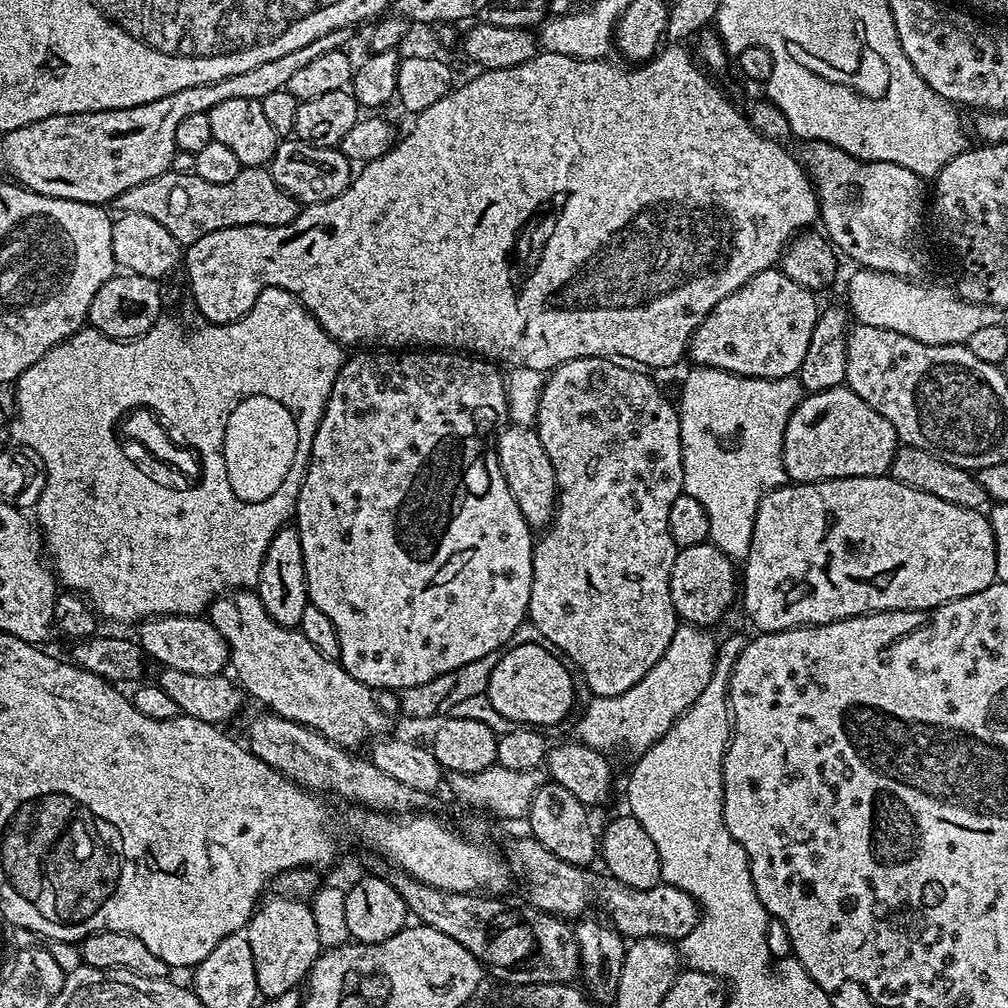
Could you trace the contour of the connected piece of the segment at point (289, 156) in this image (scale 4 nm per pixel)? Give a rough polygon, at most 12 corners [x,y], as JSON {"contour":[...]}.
{"contour":[[279,141],[274,182],[301,205],[330,202],[352,185],[339,147]]}

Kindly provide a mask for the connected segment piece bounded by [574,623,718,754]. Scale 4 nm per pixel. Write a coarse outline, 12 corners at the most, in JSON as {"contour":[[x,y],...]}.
{"contour":[[681,623],[620,696],[582,708],[575,739],[605,754],[658,742],[706,690],[717,637]]}

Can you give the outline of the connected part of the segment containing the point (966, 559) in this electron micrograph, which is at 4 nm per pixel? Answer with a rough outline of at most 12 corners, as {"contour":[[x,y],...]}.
{"contour":[[888,474],[756,511],[757,633],[997,583],[991,519]]}

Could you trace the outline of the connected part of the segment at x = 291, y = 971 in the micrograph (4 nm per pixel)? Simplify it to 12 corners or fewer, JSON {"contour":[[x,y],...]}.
{"contour":[[265,899],[250,921],[256,990],[303,985],[318,955],[303,899]]}

